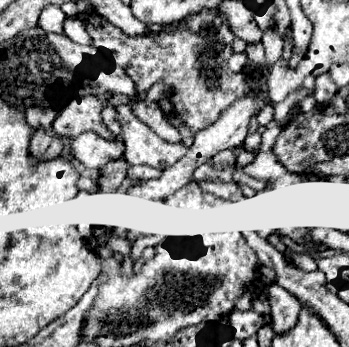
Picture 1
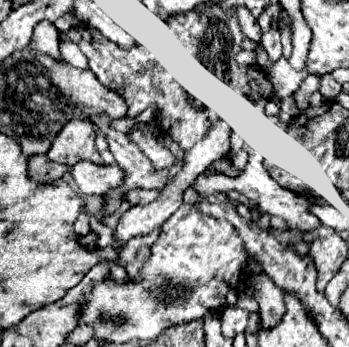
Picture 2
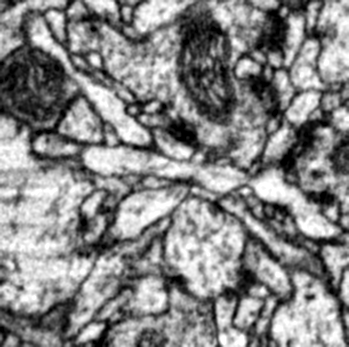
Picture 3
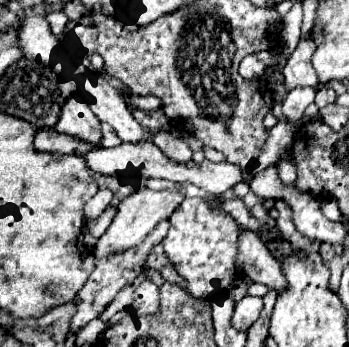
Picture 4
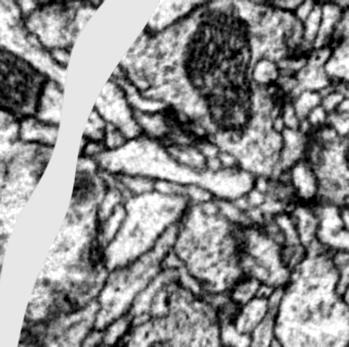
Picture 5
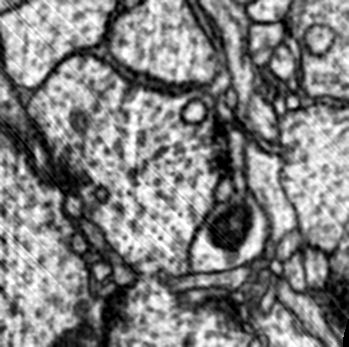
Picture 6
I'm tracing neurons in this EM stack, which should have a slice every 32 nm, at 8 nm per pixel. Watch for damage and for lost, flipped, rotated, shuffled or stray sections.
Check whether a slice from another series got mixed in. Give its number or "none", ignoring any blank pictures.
6

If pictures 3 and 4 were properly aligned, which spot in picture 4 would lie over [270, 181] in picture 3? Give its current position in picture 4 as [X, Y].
[267, 178]

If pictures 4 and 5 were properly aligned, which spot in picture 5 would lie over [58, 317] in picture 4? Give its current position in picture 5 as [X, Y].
[73, 323]

